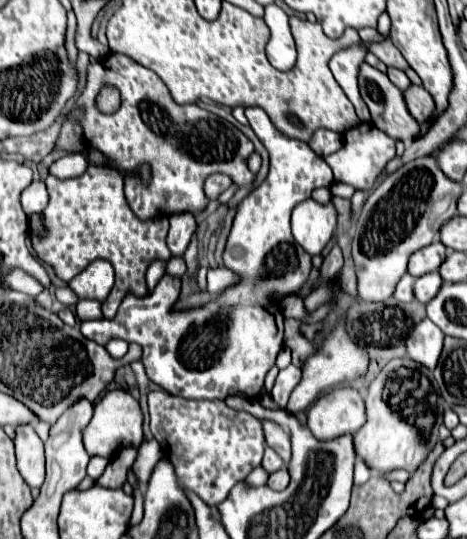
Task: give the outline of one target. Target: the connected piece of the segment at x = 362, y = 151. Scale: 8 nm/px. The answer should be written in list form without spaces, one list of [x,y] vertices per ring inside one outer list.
[[[359,123],[357,127],[349,129],[345,133],[345,143],[339,151],[329,155],[325,161],[333,169],[335,181],[343,181],[353,185],[355,189],[371,189],[377,175],[383,171],[383,167],[395,157],[395,141],[377,129],[373,123]]]

